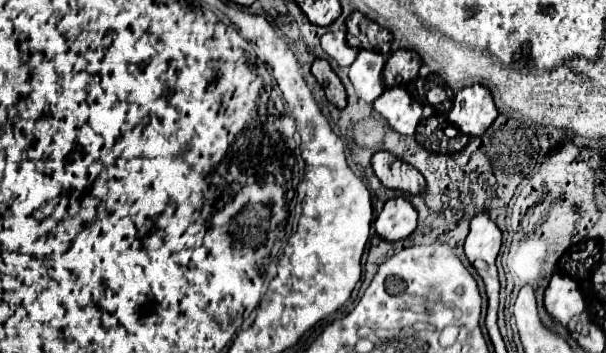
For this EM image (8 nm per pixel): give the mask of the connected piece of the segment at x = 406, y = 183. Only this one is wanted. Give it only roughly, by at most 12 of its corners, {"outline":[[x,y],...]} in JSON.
{"outline":[[377,151],[371,167],[389,189],[423,193],[425,179],[389,151]]}

